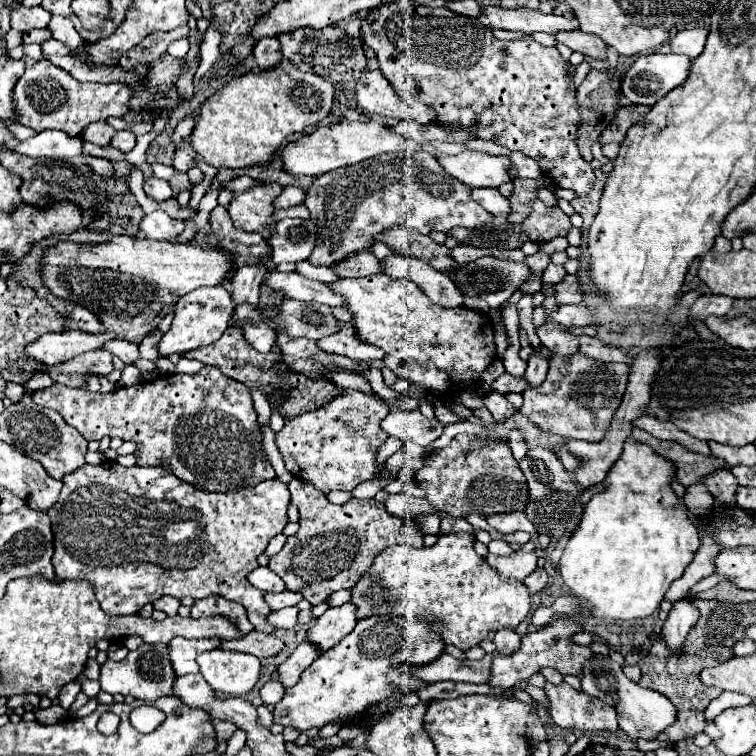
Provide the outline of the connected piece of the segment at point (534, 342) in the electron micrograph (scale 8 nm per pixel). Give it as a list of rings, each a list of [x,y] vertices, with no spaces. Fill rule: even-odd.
[[[523,295],[523,299],[517,303],[517,313],[519,313],[519,323],[525,329],[531,346],[535,351],[541,351],[541,342],[533,324],[533,305],[531,305],[531,301],[533,301],[533,297]]]

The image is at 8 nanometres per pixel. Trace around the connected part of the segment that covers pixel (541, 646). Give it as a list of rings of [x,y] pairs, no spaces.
[[[555,619],[549,625],[533,631],[533,633],[527,633],[521,639],[521,649],[515,655],[495,655],[493,669],[491,669],[491,675],[493,675],[491,687],[505,687],[505,689],[515,687],[519,681],[529,679],[531,675],[539,673],[545,667],[557,669],[563,675],[581,677],[581,669],[583,669],[585,661],[593,655],[589,647],[573,643],[573,635],[581,633],[581,631],[583,631],[583,625],[579,625],[571,619]]]

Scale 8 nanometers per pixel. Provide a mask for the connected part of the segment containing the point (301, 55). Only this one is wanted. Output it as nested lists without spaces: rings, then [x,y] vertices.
[[[325,27],[315,31],[315,41],[317,49],[301,49],[301,41],[293,41],[293,33],[283,33],[277,37],[281,43],[281,53],[285,59],[289,59],[297,67],[323,67],[323,69],[333,69],[337,73],[363,73],[369,69],[369,55],[365,51],[365,45],[359,37],[347,37],[347,33],[339,27]]]

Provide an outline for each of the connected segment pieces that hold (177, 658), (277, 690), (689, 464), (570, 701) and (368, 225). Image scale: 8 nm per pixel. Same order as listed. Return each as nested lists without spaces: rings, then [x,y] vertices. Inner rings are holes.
[[[175,637],[169,642],[169,654],[175,673],[177,675],[187,675],[187,673],[199,673],[197,667],[197,655],[209,649],[217,649],[221,643],[219,637],[213,639],[185,639]]]
[[[267,681],[263,687],[261,687],[261,699],[265,705],[275,705],[283,699],[283,693],[285,689],[277,683],[277,681]]]
[[[633,429],[633,437],[641,443],[647,443],[649,447],[653,447],[655,453],[667,457],[669,461],[673,461],[677,465],[677,475],[675,479],[685,485],[685,487],[691,487],[695,483],[701,483],[705,475],[717,471],[717,469],[729,469],[729,465],[725,465],[725,461],[721,459],[715,459],[715,457],[703,457],[703,455],[697,455],[697,453],[691,453],[691,451],[685,451],[679,443],[673,443],[673,441],[661,441],[661,439],[655,439],[653,435],[649,435],[647,431],[643,429]]]
[[[545,685],[551,701],[551,717],[563,729],[579,731],[611,731],[617,733],[617,713],[597,697],[575,691],[571,685]]]
[[[429,147],[419,149],[411,159],[399,153],[385,153],[353,167],[319,175],[311,185],[311,195],[307,193],[305,207],[317,225],[317,245],[309,255],[309,263],[315,267],[333,267],[351,255],[369,251],[377,243],[377,235],[393,225],[427,235],[431,231],[447,233],[453,227],[473,229],[491,223],[491,215],[471,199],[471,189],[449,177]]]

